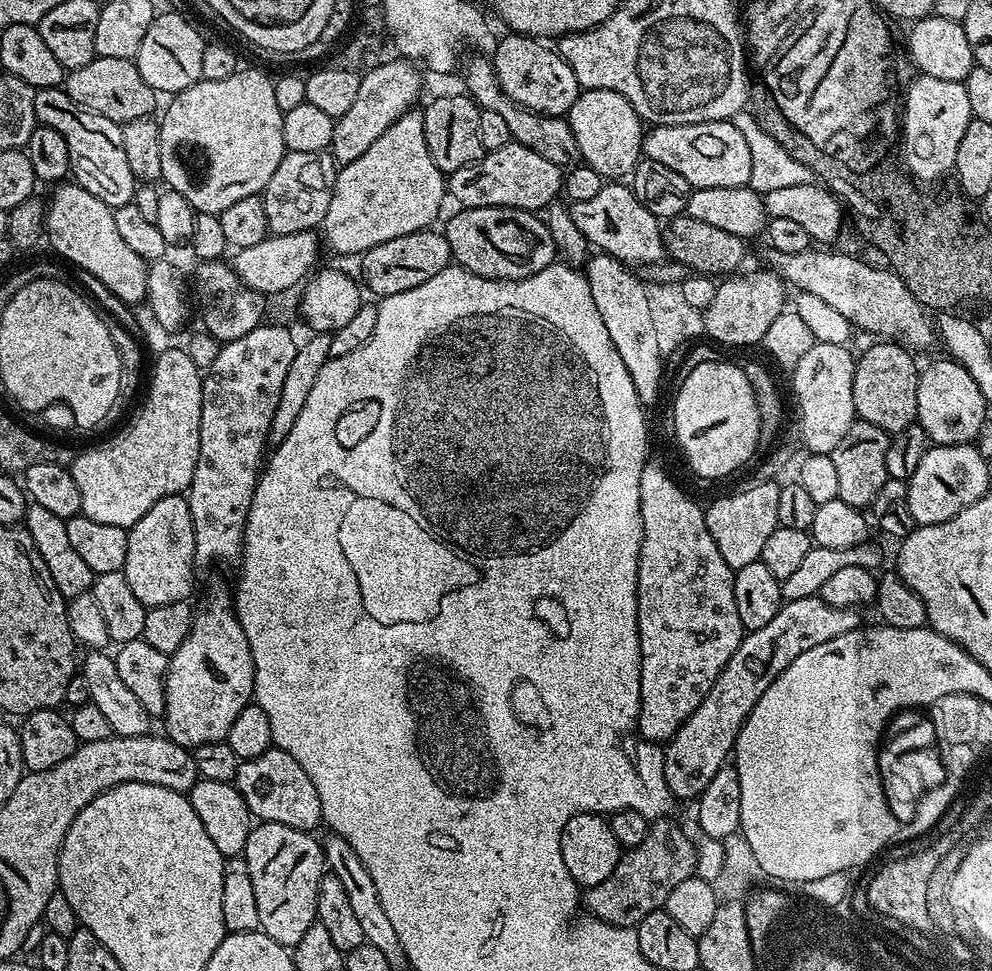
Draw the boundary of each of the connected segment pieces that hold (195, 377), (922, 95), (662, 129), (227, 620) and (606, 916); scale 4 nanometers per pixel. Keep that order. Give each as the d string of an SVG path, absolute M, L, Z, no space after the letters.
M168 348L157 354L146 388L147 384L148 393L132 429L105 448L77 451L70 465L78 494L82 494L80 511L94 522L130 529L154 502L187 493L192 484L202 426L202 368L190 353Z
M923 74L915 78L917 80L908 88L908 97L902 100L903 167L917 181L940 180L955 169L958 142L962 142L966 126L973 120L970 98L966 96L963 83L959 80L930 78Z
M711 120L697 124L657 124L649 127L644 134L643 155L654 162L662 162L662 166L670 166L686 182L690 182L692 189L713 188L726 186L727 188L743 188L750 178L750 150L746 146L746 138L734 126L731 120Z
M224 584L209 586L200 608L198 604L195 609L186 642L171 653L164 685L166 706L162 723L168 739L189 750L210 742L227 741L234 718L242 714L254 696L254 662L250 642L246 642L246 634L236 617L231 587Z
M668 818L657 820L649 827L648 836L640 845L627 849L621 855L618 866L614 866L614 874L610 874L606 882L583 893L582 904L602 922L615 928L632 928L642 922L646 914L661 911L668 892L674 890L678 882L686 882L695 870L696 848L686 840L679 823Z

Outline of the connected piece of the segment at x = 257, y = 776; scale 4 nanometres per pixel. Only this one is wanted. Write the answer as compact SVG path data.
M273 746L258 754L258 758L241 760L234 783L257 821L278 822L306 833L321 827L324 815L318 790L314 790L314 782L310 782L306 770L302 770L286 750Z

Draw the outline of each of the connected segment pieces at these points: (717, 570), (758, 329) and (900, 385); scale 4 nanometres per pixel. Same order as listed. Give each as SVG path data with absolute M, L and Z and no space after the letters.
M645 463L640 483L642 546L638 558L638 642L640 643L640 710L637 728L644 739L665 743L698 708L726 662L745 638L738 605L734 603L736 573L726 566L706 526L704 508L696 505L660 464Z
M771 270L748 272L745 276L732 274L721 279L714 290L710 306L703 310L703 335L717 345L729 344L732 348L744 348L747 344L759 345L774 320L786 310L784 291L786 285L780 276Z
M876 342L873 348L868 348L864 353L859 353L854 370L854 406L857 417L874 426L878 426L886 433L894 433L906 426L916 423L918 410L918 382L921 369L916 368L916 360L907 347L896 342Z

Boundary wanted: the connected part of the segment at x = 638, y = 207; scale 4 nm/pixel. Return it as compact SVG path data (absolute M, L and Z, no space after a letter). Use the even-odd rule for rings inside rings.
M608 182L594 198L571 205L572 217L578 230L588 239L593 249L608 252L629 266L658 264L665 259L664 234L661 221L632 193L624 182Z

